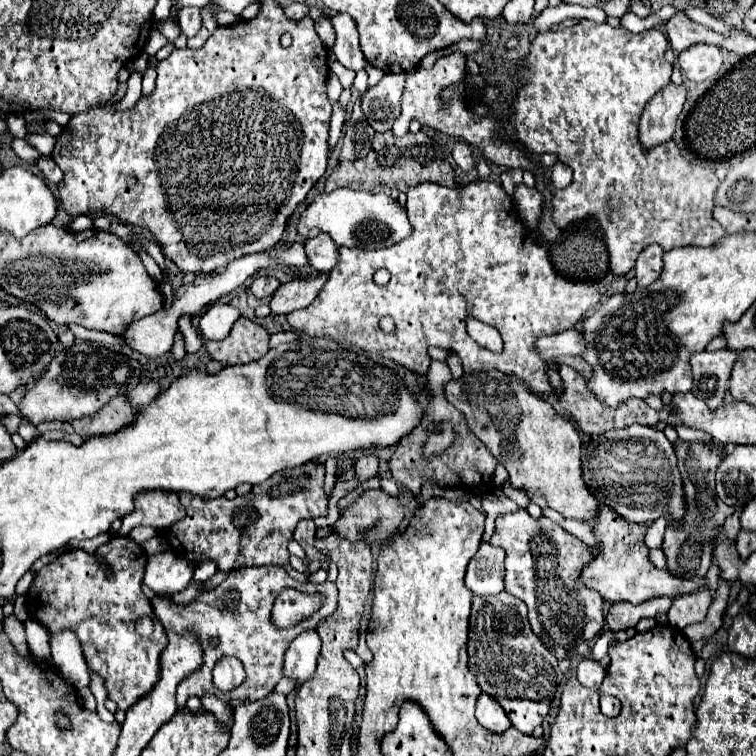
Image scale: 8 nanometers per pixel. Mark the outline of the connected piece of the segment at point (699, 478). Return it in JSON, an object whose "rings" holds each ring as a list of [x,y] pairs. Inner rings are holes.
{"rings":[[[673,426],[665,428],[665,436],[675,444],[675,454],[679,460],[679,472],[685,484],[687,492],[687,514],[683,518],[683,526],[667,526],[665,538],[663,538],[663,554],[667,558],[667,570],[683,580],[691,578],[703,578],[705,572],[709,570],[713,562],[713,548],[711,540],[717,536],[719,528],[723,526],[725,518],[733,514],[735,510],[727,504],[723,504],[717,498],[715,492],[715,470],[723,460],[723,454],[727,452],[727,446],[717,444],[717,446],[707,446],[705,442],[683,442]]]}

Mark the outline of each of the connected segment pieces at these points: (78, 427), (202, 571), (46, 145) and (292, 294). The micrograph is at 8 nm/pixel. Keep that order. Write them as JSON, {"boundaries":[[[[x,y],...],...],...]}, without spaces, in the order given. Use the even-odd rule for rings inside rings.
{"boundaries":[[[[119,394],[119,398],[111,400],[97,414],[75,420],[71,424],[73,424],[75,432],[85,440],[91,436],[115,434],[115,432],[123,430],[123,426],[129,426],[135,420],[135,414],[139,414],[139,410],[129,404],[127,394]]],[[[203,560],[203,562],[199,562],[199,564],[195,566],[193,578],[195,578],[195,580],[207,580],[207,578],[211,578],[215,572],[217,572],[217,564],[215,564],[213,560]]],[[[37,134],[37,136],[27,136],[27,142],[31,142],[43,156],[51,156],[57,140],[51,134]]],[[[317,274],[311,278],[295,278],[287,284],[281,284],[269,302],[271,314],[293,312],[309,306],[325,282],[327,282],[327,274]]]]}

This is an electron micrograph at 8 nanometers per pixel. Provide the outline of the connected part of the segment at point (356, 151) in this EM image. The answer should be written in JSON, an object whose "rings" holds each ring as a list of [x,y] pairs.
{"rings":[[[357,100],[351,120],[347,122],[339,160],[359,160],[359,158],[367,156],[373,136],[375,136],[375,130],[369,126],[363,110],[359,108],[359,100]]]}

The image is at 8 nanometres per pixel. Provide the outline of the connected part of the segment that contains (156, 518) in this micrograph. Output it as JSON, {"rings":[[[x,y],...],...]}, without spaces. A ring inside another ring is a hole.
{"rings":[[[147,490],[147,494],[135,496],[135,510],[121,520],[121,528],[118,534],[127,536],[132,528],[141,526],[141,524],[153,526],[153,528],[167,528],[173,522],[179,522],[181,518],[185,518],[185,508],[181,506],[177,494],[167,494],[167,490]]]}

